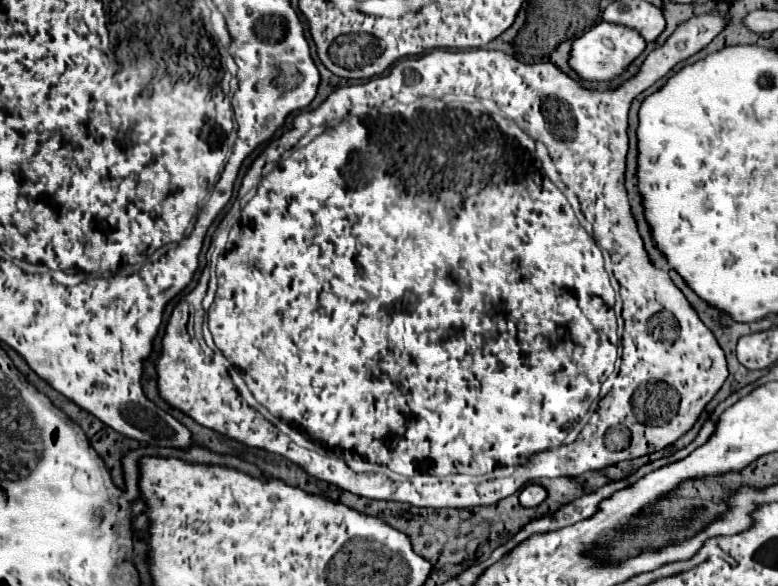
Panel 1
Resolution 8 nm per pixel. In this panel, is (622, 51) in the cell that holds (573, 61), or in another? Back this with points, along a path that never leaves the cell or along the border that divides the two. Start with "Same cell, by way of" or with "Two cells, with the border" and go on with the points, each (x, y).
Same cell, by way of (598, 57)

